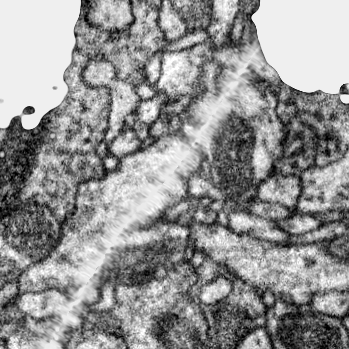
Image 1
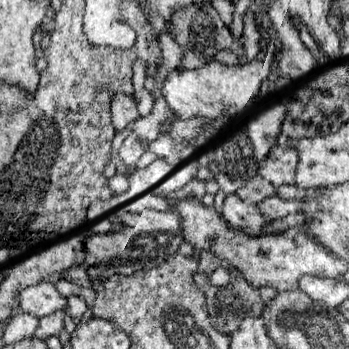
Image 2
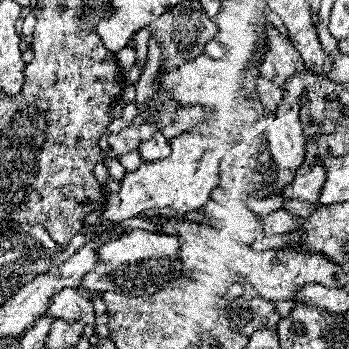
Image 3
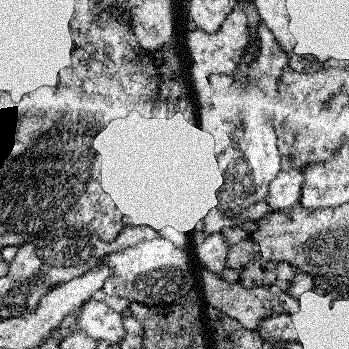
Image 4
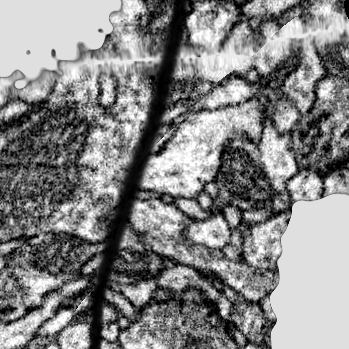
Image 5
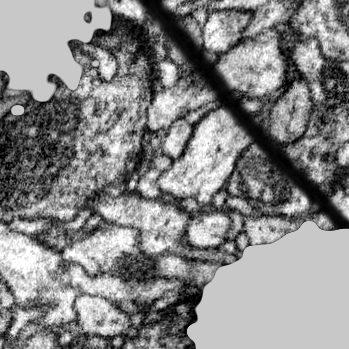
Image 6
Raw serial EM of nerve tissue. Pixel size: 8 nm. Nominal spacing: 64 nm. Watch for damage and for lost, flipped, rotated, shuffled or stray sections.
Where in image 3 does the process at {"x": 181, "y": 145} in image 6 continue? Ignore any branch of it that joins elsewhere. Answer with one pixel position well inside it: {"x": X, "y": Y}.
{"x": 158, "y": 148}

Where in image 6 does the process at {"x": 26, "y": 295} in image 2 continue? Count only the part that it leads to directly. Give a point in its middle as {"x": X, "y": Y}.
{"x": 98, "y": 317}

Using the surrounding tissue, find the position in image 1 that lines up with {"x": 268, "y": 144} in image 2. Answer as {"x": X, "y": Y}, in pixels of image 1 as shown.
{"x": 276, "y": 170}

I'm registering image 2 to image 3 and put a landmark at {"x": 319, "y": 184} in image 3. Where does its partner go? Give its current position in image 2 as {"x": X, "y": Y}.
{"x": 299, "y": 167}

